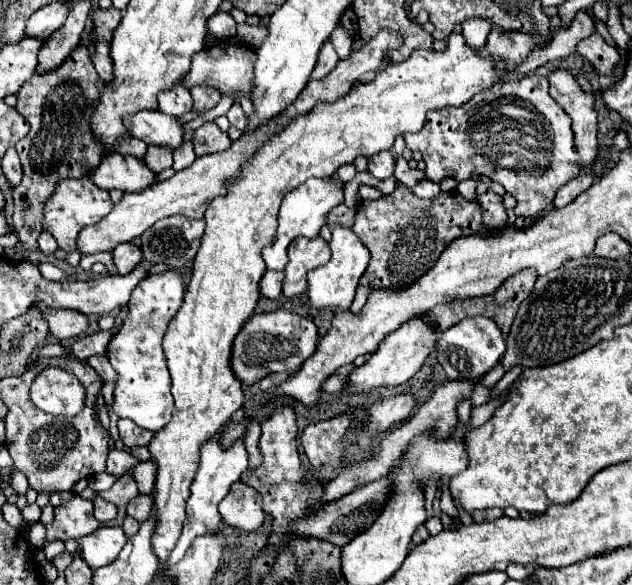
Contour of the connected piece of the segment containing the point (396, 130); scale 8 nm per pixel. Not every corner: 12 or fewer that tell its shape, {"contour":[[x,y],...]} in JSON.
{"contour":[[537,35],[413,51],[265,141],[205,213],[163,339],[161,569],[207,443],[245,401],[229,367],[283,197],[391,149],[503,79]]}

